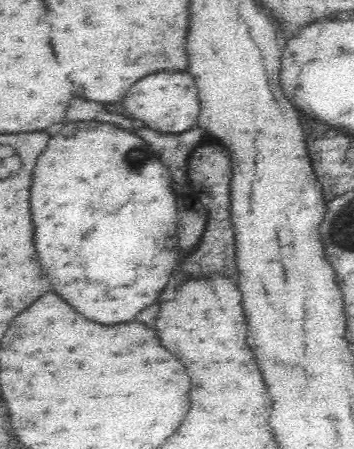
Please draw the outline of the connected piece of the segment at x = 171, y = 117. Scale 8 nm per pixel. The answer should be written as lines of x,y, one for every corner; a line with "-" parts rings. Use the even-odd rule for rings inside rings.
158,71
154,75
148,75
148,77
140,79
124,95
124,107
128,109
130,115
144,121
146,127
166,134
182,133
194,128
192,125
196,123
198,113
200,113
196,85
194,85
194,79
188,71
180,71
180,73

